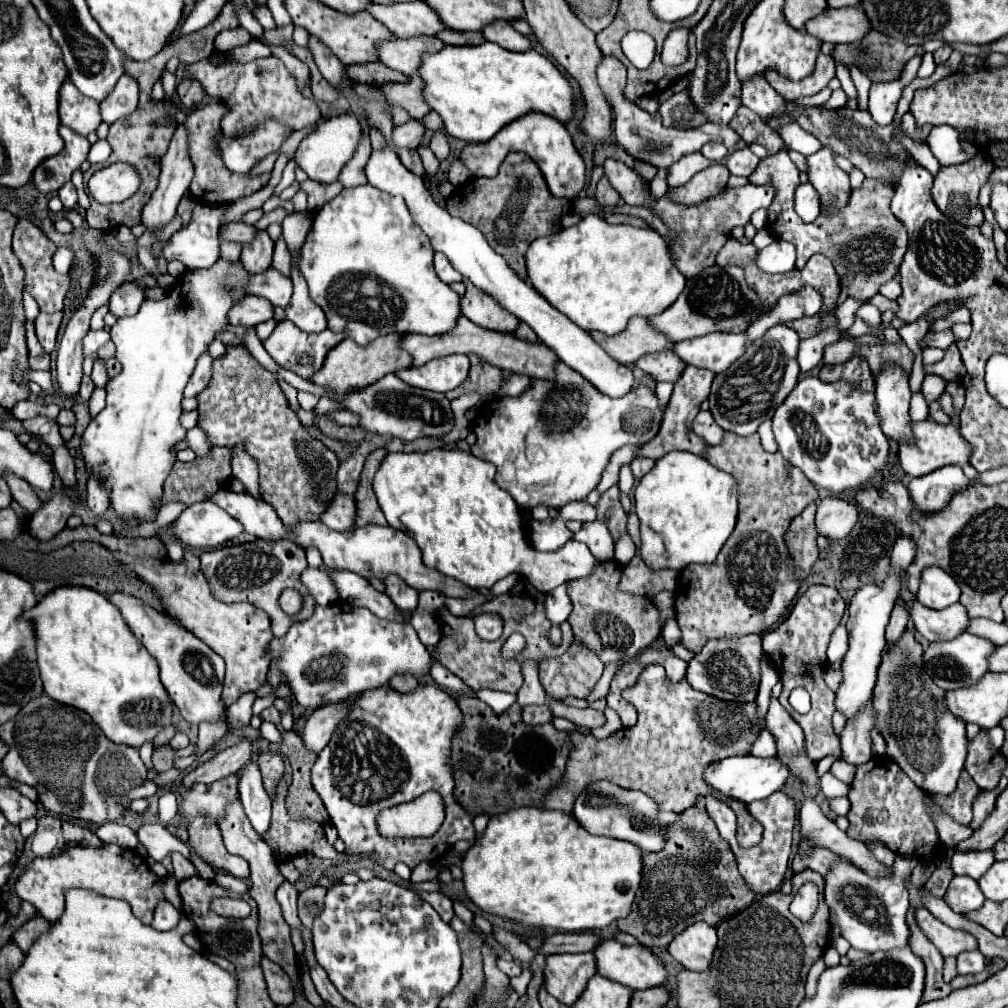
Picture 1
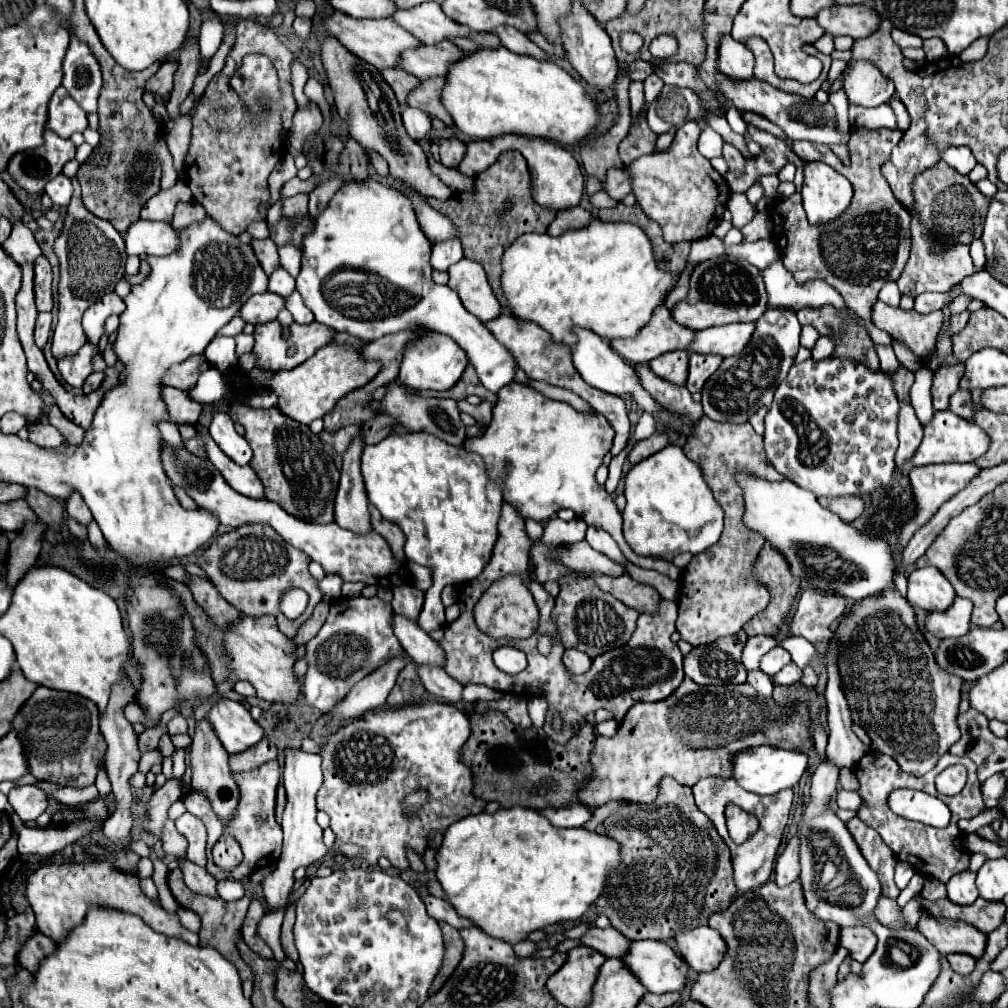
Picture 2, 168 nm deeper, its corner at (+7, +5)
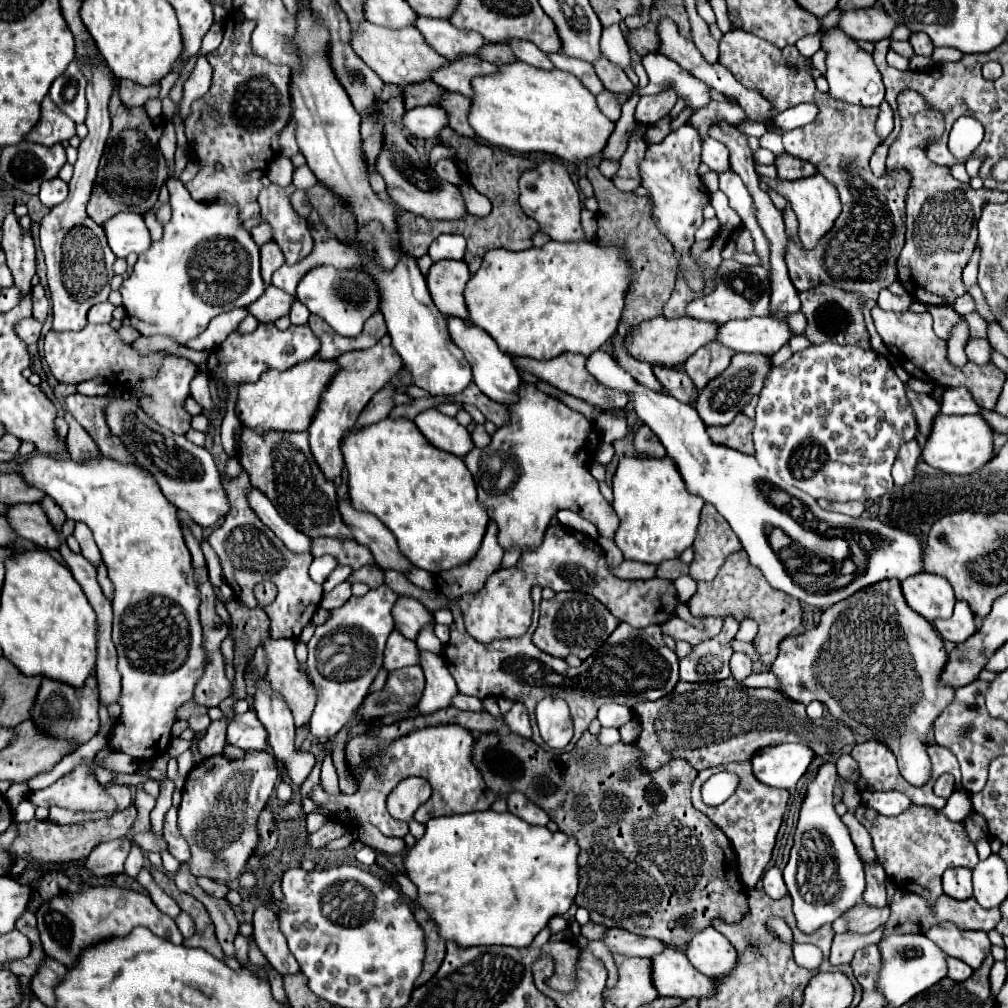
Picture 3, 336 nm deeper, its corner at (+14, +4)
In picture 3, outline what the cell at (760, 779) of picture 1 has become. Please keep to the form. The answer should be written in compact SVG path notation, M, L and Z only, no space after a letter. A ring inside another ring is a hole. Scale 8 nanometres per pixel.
M780 744L758 750L752 758L752 768L754 776L768 786L794 788L814 758L814 750L804 744Z

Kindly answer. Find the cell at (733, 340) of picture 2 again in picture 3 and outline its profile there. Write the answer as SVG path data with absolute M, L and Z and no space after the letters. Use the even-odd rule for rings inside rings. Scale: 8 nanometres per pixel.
M776 316L732 320L720 326L718 342L736 352L760 352L764 356L776 354L794 336L788 322Z

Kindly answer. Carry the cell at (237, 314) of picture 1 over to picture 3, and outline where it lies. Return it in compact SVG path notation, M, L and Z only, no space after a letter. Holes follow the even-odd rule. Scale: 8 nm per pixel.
M270 284L266 292L252 306L248 306L248 312L262 322L276 322L280 316L286 316L290 312L294 300L296 296L290 296L288 292L278 290Z

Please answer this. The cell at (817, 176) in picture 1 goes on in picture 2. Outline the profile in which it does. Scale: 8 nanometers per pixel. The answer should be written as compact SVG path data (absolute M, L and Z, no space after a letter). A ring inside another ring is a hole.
M807 161L801 195L807 219L811 223L827 223L847 209L853 197L853 187L827 163Z

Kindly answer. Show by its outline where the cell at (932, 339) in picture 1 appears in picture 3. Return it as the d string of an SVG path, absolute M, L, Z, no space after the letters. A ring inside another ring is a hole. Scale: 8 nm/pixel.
M964 294L962 298L958 298L958 300L956 300L954 310L956 310L958 314L966 316L966 314L970 314L970 312L976 312L976 302L974 302L974 298L972 298L970 294Z

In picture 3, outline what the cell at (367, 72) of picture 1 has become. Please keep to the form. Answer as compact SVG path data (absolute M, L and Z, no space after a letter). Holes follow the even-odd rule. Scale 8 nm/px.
M420 82L420 84L408 84L404 86L404 98L406 98L406 110L412 110L416 106L436 106L440 102L440 96L446 90L438 86L436 82Z

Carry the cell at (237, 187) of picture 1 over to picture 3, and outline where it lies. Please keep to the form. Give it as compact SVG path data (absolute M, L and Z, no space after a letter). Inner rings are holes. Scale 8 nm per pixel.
M232 10L232 12L230 12L230 16L228 16L228 20L226 20L226 24L224 24L224 38L222 38L222 44L218 46L218 50L206 54L206 60L208 60L210 66L212 66L212 86L210 86L208 94L204 94L200 100L194 102L194 106L192 106L192 116L190 116L190 118L186 120L186 124L184 124L184 126L186 126L186 136L188 136L188 140L190 140L190 148L192 148L192 152L194 152L194 158L198 160L199 166L195 178L186 184L186 190L190 192L190 196L192 196L196 202L206 202L206 204L214 202L214 204L228 204L228 206L240 208L240 218L242 218L242 220L260 216L260 206L258 206L258 202L256 202L256 198L258 198L258 194L260 194L260 190L262 190L260 178L264 176L264 172L266 172L270 160L278 154L278 148L280 148L278 136L280 136L280 132L288 126L288 122L290 122L290 118L292 118L292 102L290 102L290 94L288 94L290 68L288 68L288 66L282 66L282 64L272 64L272 62L268 62L268 60L264 60L264 58L260 58L260 56L254 56L254 54L250 52L250 34L252 34L254 28L256 28L256 22L254 22L254 20L246 20L240 10ZM216 116L218 116L218 118L216 118ZM220 120L222 120L222 126L220 126ZM216 162L222 164L222 170L218 170L218 172L214 170L214 164L216 164Z

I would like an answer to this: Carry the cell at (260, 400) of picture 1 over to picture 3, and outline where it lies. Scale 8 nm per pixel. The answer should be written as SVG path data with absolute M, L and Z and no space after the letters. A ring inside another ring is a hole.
M244 428L242 440L240 440L240 450L238 450L238 462L242 468L250 474L252 484L264 492L274 508L284 516L288 524L292 524L296 530L310 538L336 538L336 540L354 540L352 530L344 526L344 520L338 510L338 500L336 500L336 486L320 474L320 468L316 466L316 460L310 454L308 448L308 434L306 432L272 432L272 434L256 434L254 430Z

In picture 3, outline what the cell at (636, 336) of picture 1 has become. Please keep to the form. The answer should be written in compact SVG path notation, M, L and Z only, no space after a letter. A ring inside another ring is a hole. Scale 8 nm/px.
M664 316L652 318L648 322L642 322L632 336L626 338L626 348L634 358L640 358L648 364L664 364L664 366L678 366L684 364L698 348L704 344L710 344L718 336L720 324L716 322L704 322L696 318L676 318L668 320Z

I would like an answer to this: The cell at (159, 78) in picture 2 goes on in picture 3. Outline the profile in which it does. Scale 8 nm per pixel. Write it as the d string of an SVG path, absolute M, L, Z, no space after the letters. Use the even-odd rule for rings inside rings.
M118 80L118 94L124 106L144 106L148 100L158 98L160 86L138 86L128 80Z

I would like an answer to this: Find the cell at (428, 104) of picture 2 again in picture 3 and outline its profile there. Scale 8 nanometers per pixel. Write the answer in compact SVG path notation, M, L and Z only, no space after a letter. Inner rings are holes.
M446 92L444 98L440 100L440 106L448 112L452 130L456 130L460 136L474 138L474 130L468 124L468 112L470 112L470 106L472 106L470 98L456 94L456 92Z

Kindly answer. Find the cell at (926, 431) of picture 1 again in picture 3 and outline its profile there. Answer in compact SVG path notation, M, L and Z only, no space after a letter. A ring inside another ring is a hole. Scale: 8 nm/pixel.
M938 414L934 420L932 434L922 450L922 458L936 470L956 476L966 476L982 468L994 458L994 432L980 414L972 416L944 416Z

